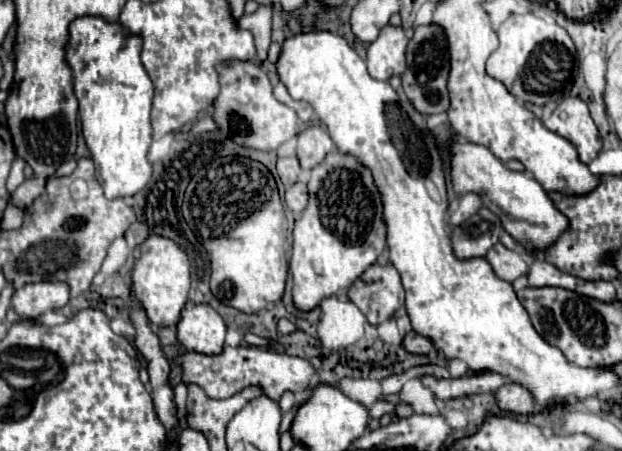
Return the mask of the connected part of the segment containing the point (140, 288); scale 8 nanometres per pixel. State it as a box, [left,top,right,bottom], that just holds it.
[132,236,190,326]

